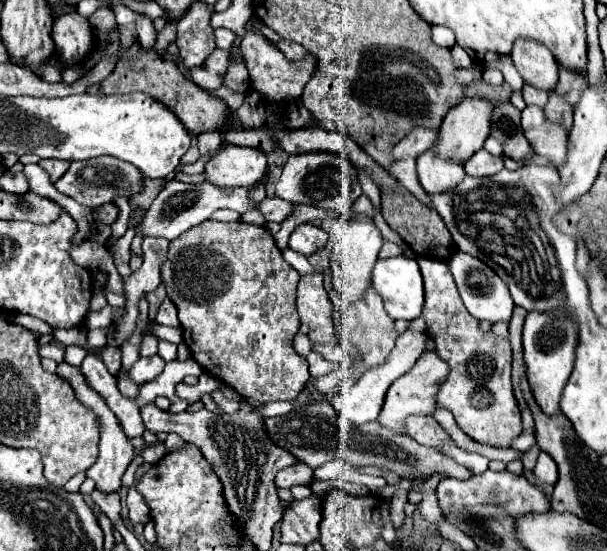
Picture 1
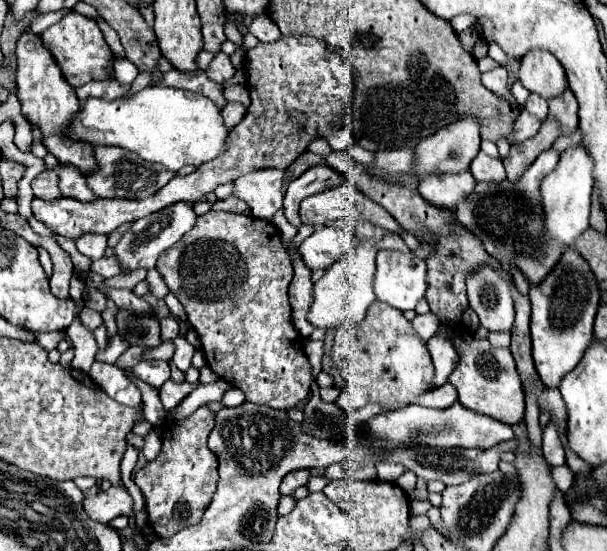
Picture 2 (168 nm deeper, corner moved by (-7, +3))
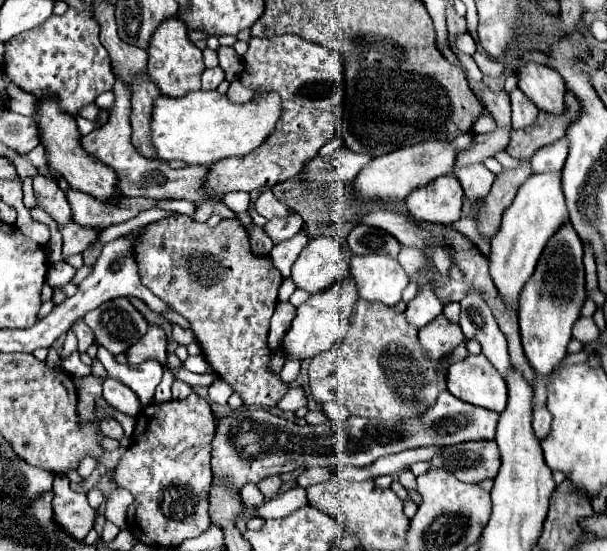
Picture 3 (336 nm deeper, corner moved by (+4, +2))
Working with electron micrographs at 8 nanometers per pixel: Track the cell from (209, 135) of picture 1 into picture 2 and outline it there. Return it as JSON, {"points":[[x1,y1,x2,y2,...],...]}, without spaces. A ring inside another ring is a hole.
{"points":[[227,104,223,110,223,120,229,130,235,128,243,120,243,116,245,116,245,108,241,104]]}

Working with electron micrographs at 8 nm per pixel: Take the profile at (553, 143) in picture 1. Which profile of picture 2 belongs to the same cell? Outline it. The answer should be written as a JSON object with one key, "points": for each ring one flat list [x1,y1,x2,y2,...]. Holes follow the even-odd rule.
{"points":[[523,108,519,114,519,120,515,120,515,132,513,132,511,142,517,144,517,142,523,142,523,140,535,136,539,132,539,124,541,124,541,120]]}

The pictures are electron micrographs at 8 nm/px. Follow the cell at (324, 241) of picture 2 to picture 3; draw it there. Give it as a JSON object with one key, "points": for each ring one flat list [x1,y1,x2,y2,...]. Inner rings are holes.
{"points":[[334,237,310,239,292,267,292,281,310,295,330,289,348,277,348,259,342,255]]}

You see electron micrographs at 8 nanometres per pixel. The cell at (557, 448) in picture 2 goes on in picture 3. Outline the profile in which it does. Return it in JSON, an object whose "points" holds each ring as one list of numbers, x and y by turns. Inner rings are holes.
{"points":[[542,405,534,407,534,421,532,421,532,427,534,427,534,433,538,439,544,439,548,433,550,433,550,423,552,423,552,415,550,411]]}

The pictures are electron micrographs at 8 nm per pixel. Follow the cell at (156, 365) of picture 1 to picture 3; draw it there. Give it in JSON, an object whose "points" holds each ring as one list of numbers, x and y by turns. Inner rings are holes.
{"points":[[98,345,96,357,106,367,108,377,122,381,140,397,142,407,152,403,154,391,156,391,158,383,162,381,162,373,164,373,162,365,156,365,156,361,144,361,140,365,128,365,128,363,120,365,120,363,116,363,114,355,108,349,104,349,102,345]]}

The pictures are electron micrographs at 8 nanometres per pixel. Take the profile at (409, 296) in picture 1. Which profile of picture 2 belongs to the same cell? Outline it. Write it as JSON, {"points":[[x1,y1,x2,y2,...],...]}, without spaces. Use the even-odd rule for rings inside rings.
{"points":[[381,250,377,254,377,272,375,272,375,294,381,302,391,304,393,308,405,312,415,310,421,298,427,292,427,264,425,260,413,256,411,252,397,252,397,250]]}

